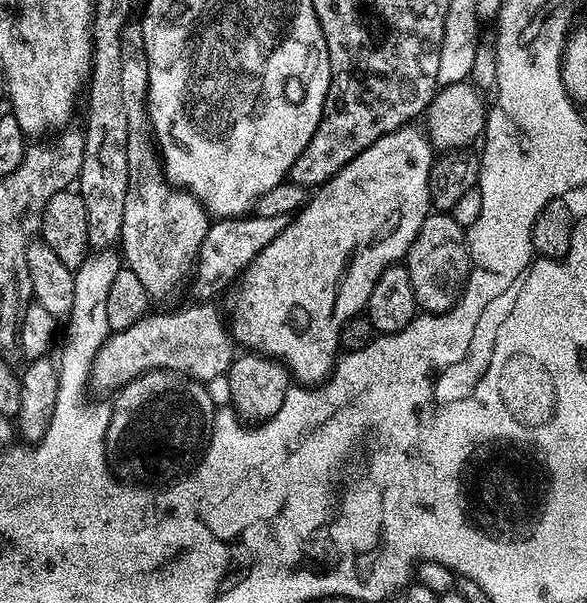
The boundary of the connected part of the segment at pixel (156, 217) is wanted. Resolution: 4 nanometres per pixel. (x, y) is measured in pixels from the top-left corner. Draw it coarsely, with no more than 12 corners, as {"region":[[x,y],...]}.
{"region":[[140,23],[123,38],[119,252],[150,301],[194,275],[210,213],[165,172]]}

